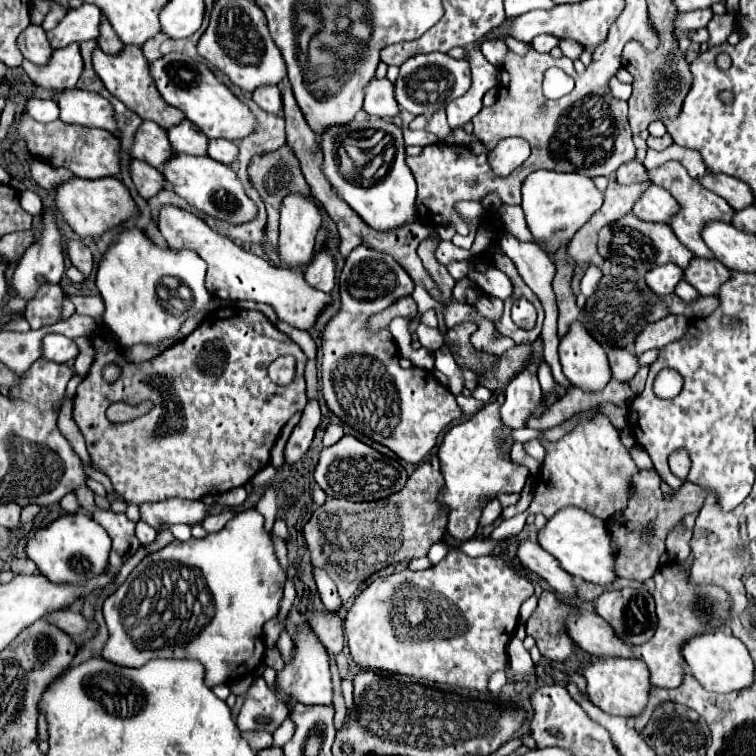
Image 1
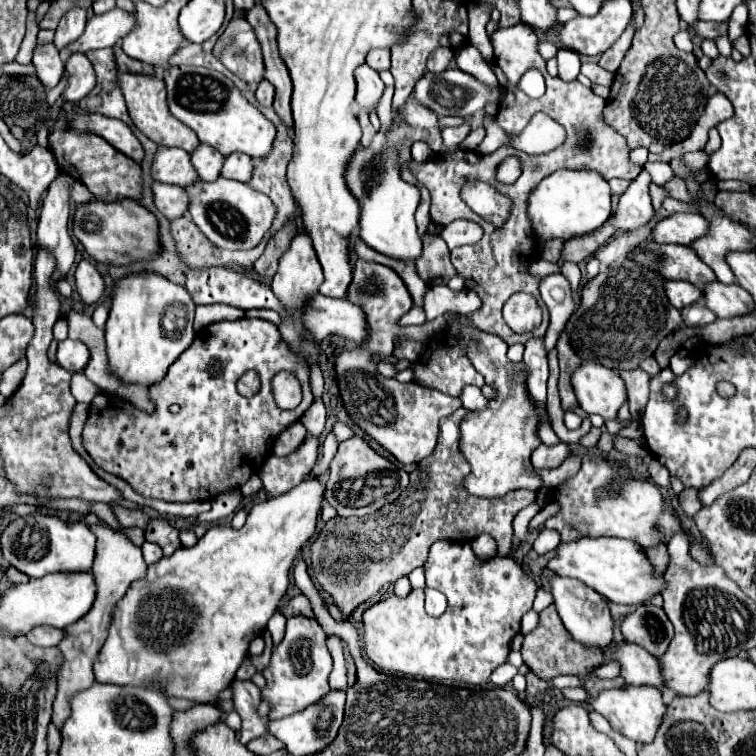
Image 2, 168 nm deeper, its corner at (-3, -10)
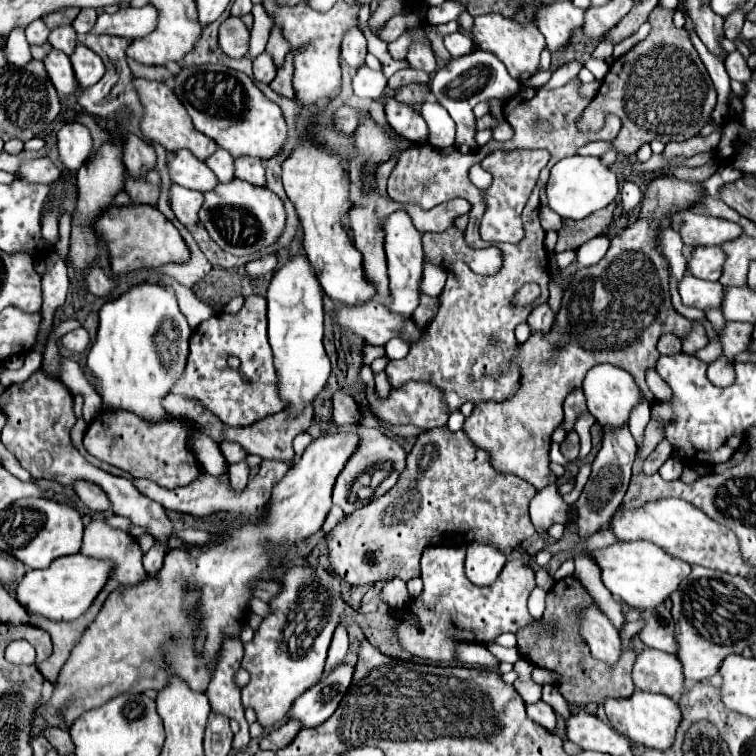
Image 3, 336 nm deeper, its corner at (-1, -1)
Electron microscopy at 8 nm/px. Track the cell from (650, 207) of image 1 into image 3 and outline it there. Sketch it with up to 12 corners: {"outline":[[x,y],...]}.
{"outline":[[690,209],[674,213],[686,247],[718,245],[742,235],[732,221]]}

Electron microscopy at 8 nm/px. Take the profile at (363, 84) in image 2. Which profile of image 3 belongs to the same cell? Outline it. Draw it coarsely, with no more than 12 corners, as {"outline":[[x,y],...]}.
{"outline":[[360,29],[346,33],[342,59],[352,71],[366,57],[366,37]]}

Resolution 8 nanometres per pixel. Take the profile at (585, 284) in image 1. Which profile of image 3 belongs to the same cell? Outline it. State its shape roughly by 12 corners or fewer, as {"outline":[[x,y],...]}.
{"outline":[[606,235],[590,239],[576,251],[580,267],[596,265],[606,255]]}

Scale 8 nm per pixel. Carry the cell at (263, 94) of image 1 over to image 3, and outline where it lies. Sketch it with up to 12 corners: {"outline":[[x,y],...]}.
{"outline":[[268,53],[254,59],[254,77],[272,83],[276,67]]}

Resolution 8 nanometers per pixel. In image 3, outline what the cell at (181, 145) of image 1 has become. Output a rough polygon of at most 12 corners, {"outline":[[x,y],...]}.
{"outline":[[218,147],[204,163],[218,181],[234,177],[234,159]]}

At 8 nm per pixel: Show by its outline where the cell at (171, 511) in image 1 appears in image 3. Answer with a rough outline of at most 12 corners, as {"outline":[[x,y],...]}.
{"outline":[[86,481],[74,483],[82,503],[92,511],[112,513],[112,503],[98,489]]}

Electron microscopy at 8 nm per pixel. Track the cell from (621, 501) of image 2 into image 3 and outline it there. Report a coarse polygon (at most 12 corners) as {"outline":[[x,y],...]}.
{"outline":[[682,499],[618,509],[620,541],[754,577],[730,529]]}

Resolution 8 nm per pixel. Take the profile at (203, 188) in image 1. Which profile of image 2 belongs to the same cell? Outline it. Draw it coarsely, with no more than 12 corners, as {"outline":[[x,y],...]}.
{"outline":[[218,178],[186,188],[190,216],[224,250],[260,244],[272,200]]}

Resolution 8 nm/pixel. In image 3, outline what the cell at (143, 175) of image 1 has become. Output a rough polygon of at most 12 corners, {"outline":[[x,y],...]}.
{"outline":[[172,185],[168,203],[182,225],[198,223],[200,191]]}

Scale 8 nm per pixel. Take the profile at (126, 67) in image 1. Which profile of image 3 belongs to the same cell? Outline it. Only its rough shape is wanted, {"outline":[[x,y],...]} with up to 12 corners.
{"outline":[[134,79],[144,137],[198,159],[216,143],[194,129],[162,81]]}

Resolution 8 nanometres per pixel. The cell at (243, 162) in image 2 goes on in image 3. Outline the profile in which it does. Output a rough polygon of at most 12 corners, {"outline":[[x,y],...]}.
{"outline":[[236,157],[234,175],[264,185],[264,165],[256,157]]}

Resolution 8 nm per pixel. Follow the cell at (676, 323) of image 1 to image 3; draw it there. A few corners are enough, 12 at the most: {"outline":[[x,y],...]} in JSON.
{"outline":[[652,369],[646,371],[646,383],[660,401],[670,399],[670,387]]}

